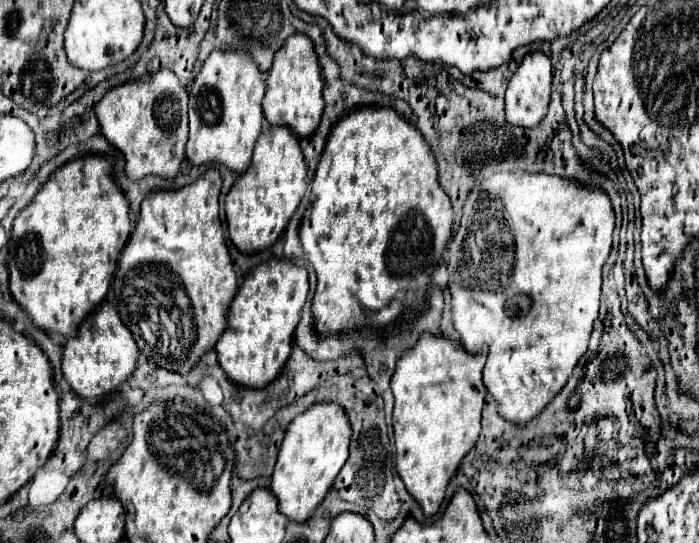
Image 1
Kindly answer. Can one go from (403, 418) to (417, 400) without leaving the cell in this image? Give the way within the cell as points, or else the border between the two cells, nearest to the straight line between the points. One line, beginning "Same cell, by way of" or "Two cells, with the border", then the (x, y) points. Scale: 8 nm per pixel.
Same cell, by way of (413, 409)

